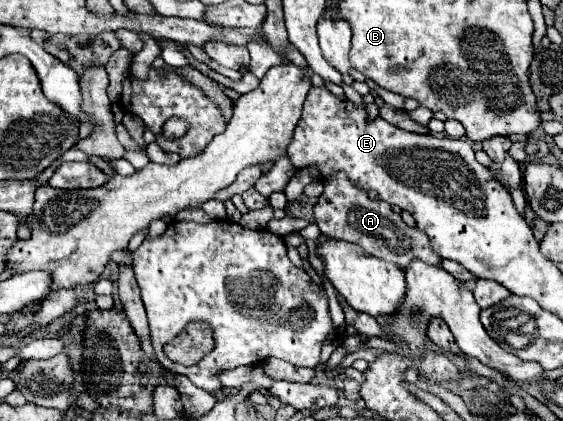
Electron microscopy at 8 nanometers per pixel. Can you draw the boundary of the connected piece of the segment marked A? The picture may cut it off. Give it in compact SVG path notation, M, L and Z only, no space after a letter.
M342 170L334 172L328 180L324 180L324 192L318 198L318 204L314 206L314 218L320 232L326 238L358 244L364 252L380 260L394 262L400 268L406 268L412 258L420 258L426 264L436 264L436 266L442 260L440 256L436 256L436 252L432 252L428 236L424 232L406 226L400 214L396 214L388 202L372 200L368 192L352 184L348 174L344 174Z

